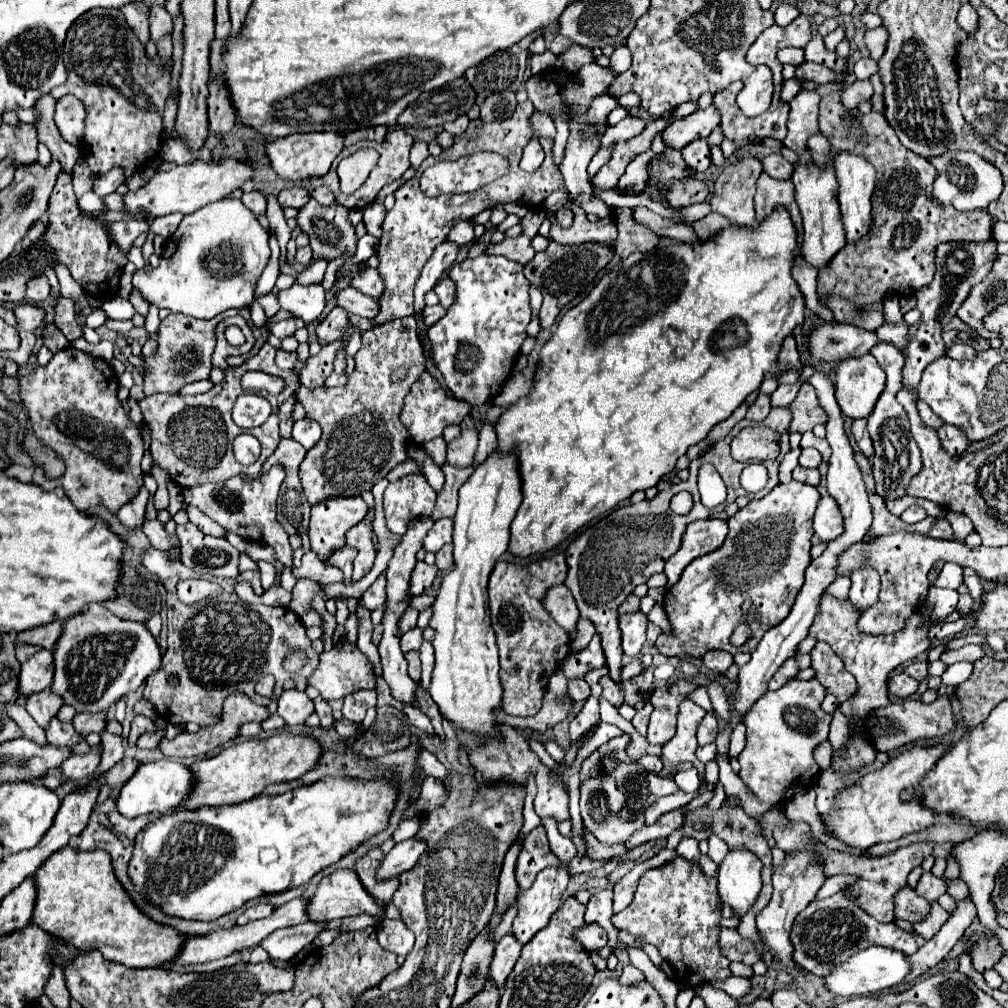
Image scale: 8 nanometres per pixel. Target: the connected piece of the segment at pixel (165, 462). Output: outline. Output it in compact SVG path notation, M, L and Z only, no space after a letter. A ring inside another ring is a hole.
M240 316L229 317L219 322L217 328L215 328L215 334L217 334L217 346L215 346L215 352L211 356L211 362L215 368L221 368L225 372L225 380L221 384L215 384L209 392L205 394L199 394L199 396L171 396L171 394L153 394L153 396L145 396L139 406L141 406L141 412L143 412L143 418L145 422L151 426L151 432L153 432L153 440L151 440L151 456L155 460L157 466L161 466L163 470L167 470L173 478L175 484L179 484L181 488L193 488L193 486L203 486L203 484L209 484L209 482L223 482L223 480L229 480L237 474L251 474L251 476L257 476L263 462L273 454L273 448L277 448L277 442L279 442L279 418L275 414L277 406L281 402L285 402L287 398L291 398L295 394L295 390L301 388L301 380L299 376L295 374L295 370L283 370L275 364L275 354L277 354L277 348L273 348L269 342L265 342L261 346L261 350L257 352L257 356L249 358L245 364L241 364L239 368L225 368L226 359L229 356L237 356L248 353L254 343L255 337L253 336L251 327L247 324L246 320ZM229 326L239 326L246 336L246 341L239 347L233 347L227 338L225 338L225 328ZM247 370L261 370L261 372L267 372L267 374L275 374L275 376L283 376L287 386L283 390L283 394L279 396L265 396L273 408L273 414L269 416L269 420L259 426L259 428L251 428L251 434L255 438L259 438L261 442L261 456L255 464L251 466L241 466L239 462L235 462L235 456L233 456L233 448L231 448L231 442L233 442L233 436L237 434L243 434L247 430L239 428L233 418L231 418L231 410L233 410L233 404L235 400L245 392L239 384L241 380L241 374L247 372Z

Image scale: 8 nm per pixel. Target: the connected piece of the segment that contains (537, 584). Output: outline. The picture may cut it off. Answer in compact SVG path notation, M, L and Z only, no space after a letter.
M557 552L549 558L543 556L529 564L497 562L489 576L489 612L501 660L501 702L503 710L511 716L533 716L539 712L543 694L547 692L547 682L557 670L559 658L563 660L569 654L569 634L543 608L547 590L563 584L565 576L565 552Z

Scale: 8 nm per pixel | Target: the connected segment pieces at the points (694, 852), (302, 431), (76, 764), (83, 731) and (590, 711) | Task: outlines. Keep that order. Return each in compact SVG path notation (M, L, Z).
M687 836L681 838L679 846L677 846L677 856L683 856L687 860L693 860L697 862L701 858L701 852L699 852L699 842L697 840L691 840Z
M303 418L293 424L293 440L303 444L307 450L313 448L319 442L319 438L321 438L321 426L315 420Z
M93 748L87 756L77 756L77 754L71 754L61 766L61 774L63 778L71 780L71 782L77 782L77 780L83 780L83 778L89 778L97 764L99 764L99 758L101 758L101 750L99 748Z
M81 712L73 718L73 726L81 736L87 736L91 732L101 732L105 728L107 722L107 712L97 712L97 714L89 714L89 712Z
M589 696L585 706L579 710L579 714L569 724L571 740L581 740L581 736L585 736L583 732L589 732L589 728L597 724L599 724L599 698Z

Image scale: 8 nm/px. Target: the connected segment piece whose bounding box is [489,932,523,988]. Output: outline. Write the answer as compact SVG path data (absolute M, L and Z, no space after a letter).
M511 932L505 934L505 936L497 942L489 970L491 970L493 980L497 980L497 986L499 986L499 988L503 986L503 982L505 982L507 976L511 974L517 958L519 958L519 954L521 954L521 948L523 948L521 942L517 942L517 938L515 938Z

